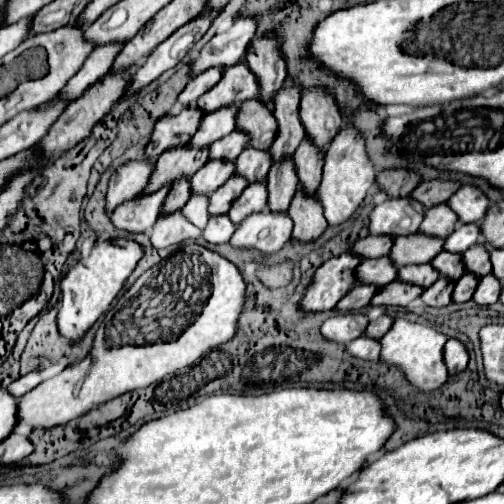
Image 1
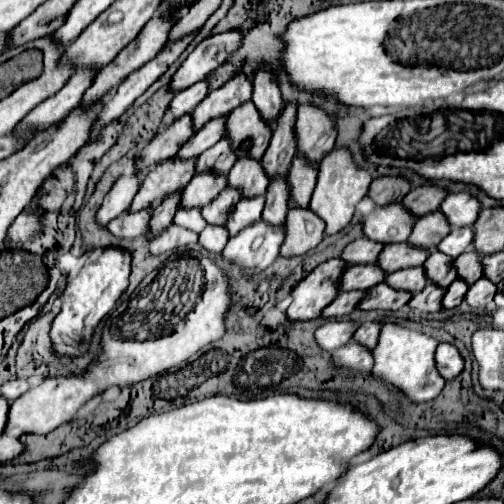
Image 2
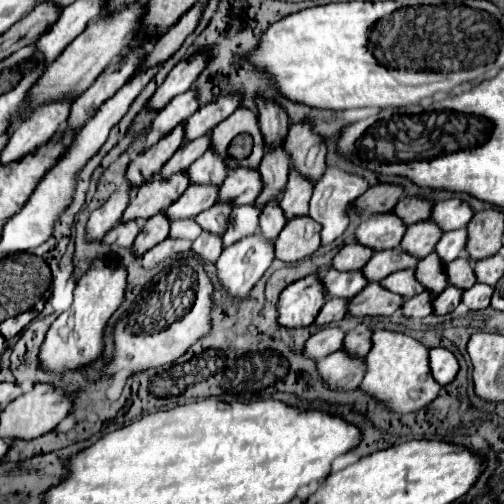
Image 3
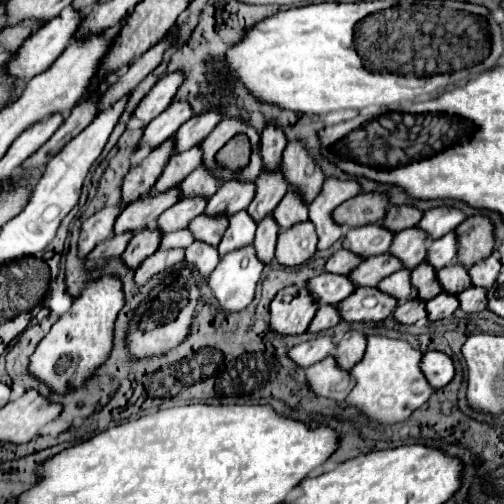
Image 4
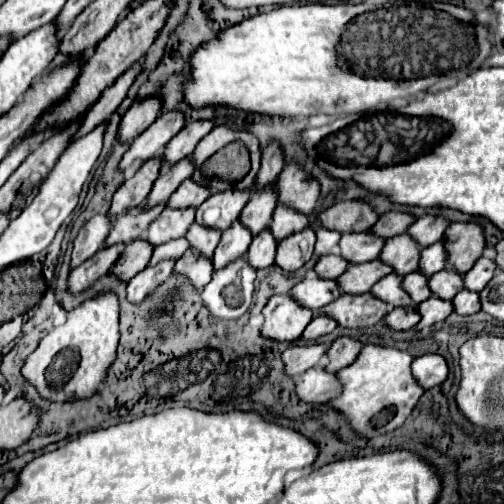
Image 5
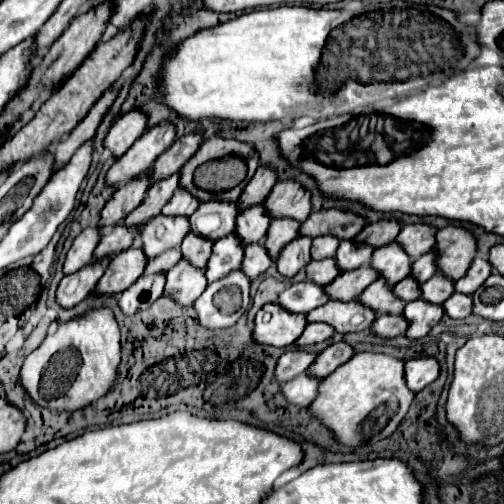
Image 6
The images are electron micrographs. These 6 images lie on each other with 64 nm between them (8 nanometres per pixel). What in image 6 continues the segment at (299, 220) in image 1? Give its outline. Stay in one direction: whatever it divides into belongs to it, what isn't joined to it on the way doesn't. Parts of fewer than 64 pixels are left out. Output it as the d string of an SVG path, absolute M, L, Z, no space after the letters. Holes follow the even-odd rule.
M298 236L288 246L284 246L280 256L276 258L278 272L286 278L292 278L294 274L298 274L298 270L302 270L312 260L310 246L312 246L310 236Z

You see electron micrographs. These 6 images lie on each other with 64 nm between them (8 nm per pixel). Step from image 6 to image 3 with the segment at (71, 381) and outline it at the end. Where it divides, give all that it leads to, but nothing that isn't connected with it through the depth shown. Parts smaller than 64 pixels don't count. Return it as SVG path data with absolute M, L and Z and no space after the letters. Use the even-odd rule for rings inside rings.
M94 260L90 268L78 278L74 288L74 302L72 306L62 312L50 326L46 340L42 344L42 366L50 372L64 372L64 370L76 370L102 352L102 330L108 322L108 318L114 314L114 310L124 300L126 290L126 268L118 262L104 264L102 260Z

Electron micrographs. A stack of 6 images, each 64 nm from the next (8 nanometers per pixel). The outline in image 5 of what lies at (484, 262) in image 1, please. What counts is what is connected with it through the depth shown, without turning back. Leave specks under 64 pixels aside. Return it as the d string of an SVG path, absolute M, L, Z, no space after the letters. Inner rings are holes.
M444 268L430 276L432 294L444 300L452 300L460 290L464 290L464 276L452 268Z

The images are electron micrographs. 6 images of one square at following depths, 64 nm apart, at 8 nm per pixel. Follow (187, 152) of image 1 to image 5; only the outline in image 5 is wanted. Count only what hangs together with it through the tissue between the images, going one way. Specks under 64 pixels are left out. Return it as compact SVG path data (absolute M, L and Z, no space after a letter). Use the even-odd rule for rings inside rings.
M158 204L152 208L146 208L144 212L140 212L140 208L136 210L128 210L126 214L120 214L112 220L112 230L106 238L106 246L110 244L128 244L136 238L144 238L148 226L152 224L152 220L156 216L160 216L160 212L166 208L166 204Z

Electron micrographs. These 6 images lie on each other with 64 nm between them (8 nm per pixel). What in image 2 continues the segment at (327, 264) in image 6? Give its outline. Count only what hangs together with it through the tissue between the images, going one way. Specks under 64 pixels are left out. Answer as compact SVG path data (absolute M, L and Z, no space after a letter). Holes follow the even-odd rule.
M360 238L360 240L354 240L350 242L344 252L342 252L342 258L352 266L352 264L370 264L370 262L376 262L380 252L384 250L384 244L382 242L374 242L374 240L368 240L368 238Z

